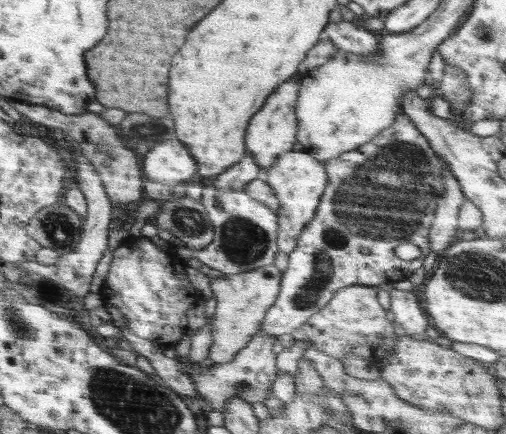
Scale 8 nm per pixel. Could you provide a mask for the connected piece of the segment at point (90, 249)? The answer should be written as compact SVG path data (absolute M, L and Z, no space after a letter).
M81 154L76 160L76 183L78 189L82 191L87 202L86 217L82 218L84 222L82 236L76 248L69 252L69 254L59 255L57 262L46 266L33 260L29 262L24 260L23 262L16 262L16 268L19 266L22 271L26 270L28 273L36 273L43 277L45 280L49 280L57 284L58 286L67 289L72 292L74 296L78 298L86 297L91 291L91 282L93 280L93 274L97 267L98 261L103 256L104 250L107 249L107 242L109 234L111 233L110 222L112 222L112 208L111 202L104 190L104 184L98 176L98 172L94 170L94 166L90 164L90 160Z

